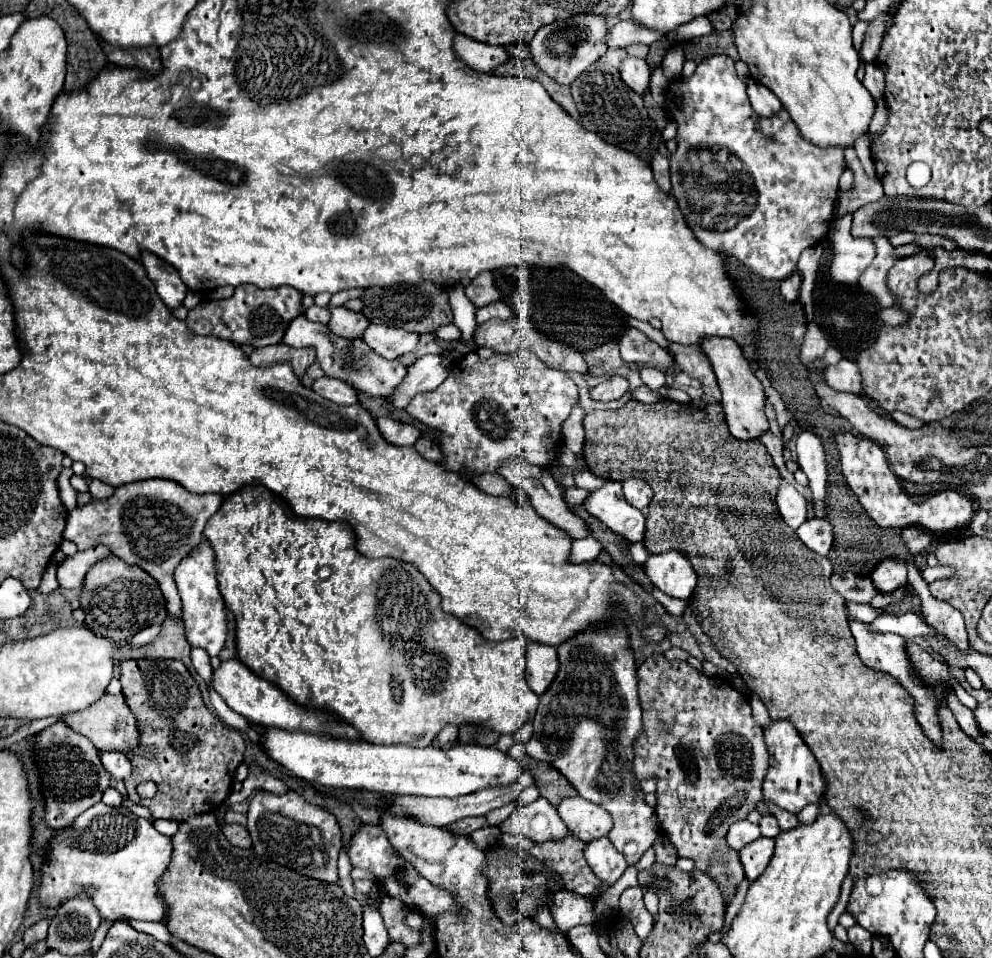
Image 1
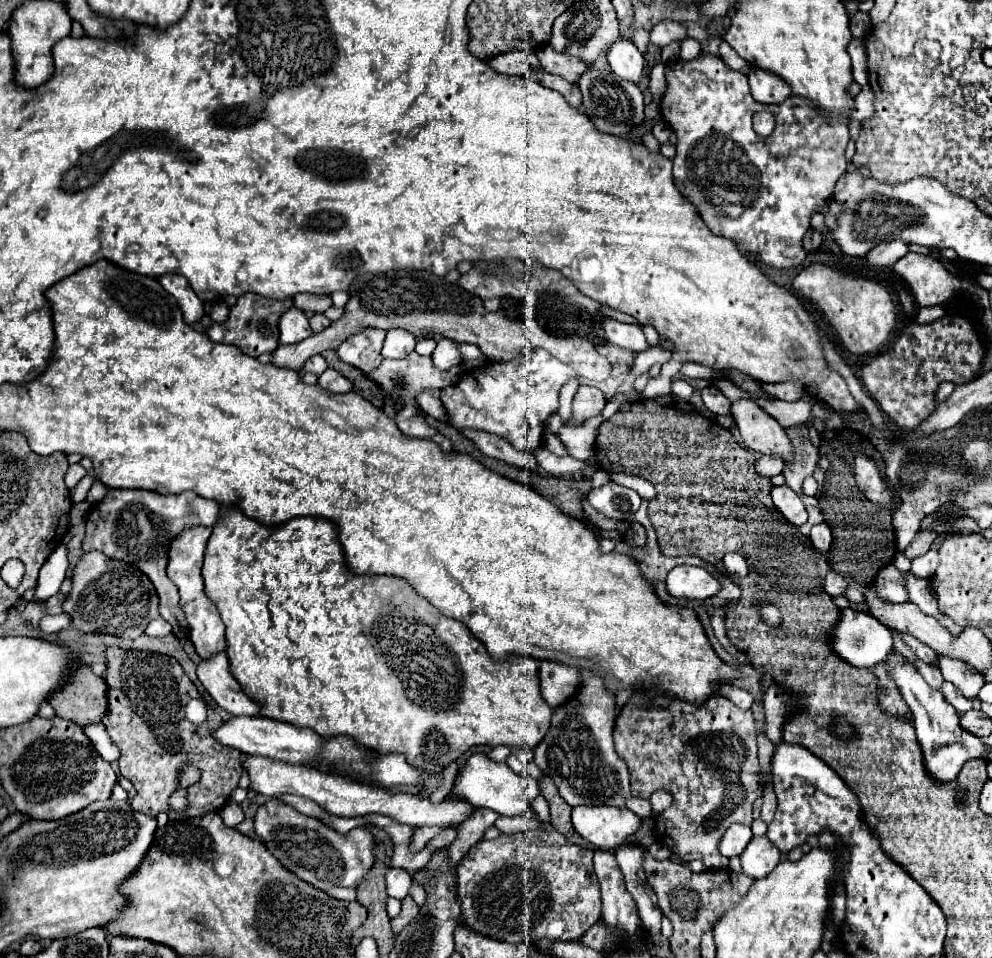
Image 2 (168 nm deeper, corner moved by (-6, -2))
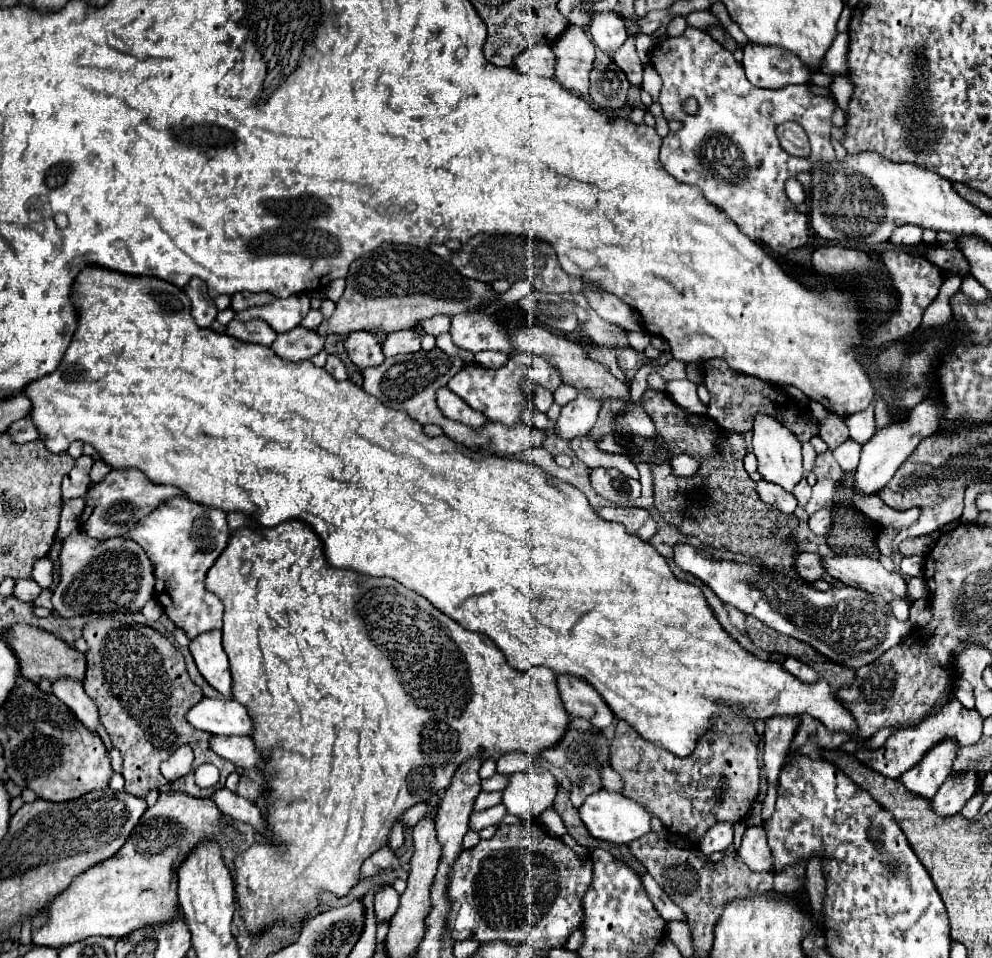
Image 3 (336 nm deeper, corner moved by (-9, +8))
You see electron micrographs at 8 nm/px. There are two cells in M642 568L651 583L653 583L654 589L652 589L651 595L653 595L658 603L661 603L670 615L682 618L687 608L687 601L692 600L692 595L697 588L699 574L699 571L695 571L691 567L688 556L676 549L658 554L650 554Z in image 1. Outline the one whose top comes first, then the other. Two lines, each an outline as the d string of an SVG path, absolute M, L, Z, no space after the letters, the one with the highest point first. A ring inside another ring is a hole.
M676 549L650 554L642 566L654 588L677 600L692 600L699 571L693 570L686 554Z
M656 588L652 589L651 595L653 595L658 603L661 603L670 615L673 615L676 618L682 618L682 616L684 616L685 609L687 608L687 601L677 600L674 597L668 597Z

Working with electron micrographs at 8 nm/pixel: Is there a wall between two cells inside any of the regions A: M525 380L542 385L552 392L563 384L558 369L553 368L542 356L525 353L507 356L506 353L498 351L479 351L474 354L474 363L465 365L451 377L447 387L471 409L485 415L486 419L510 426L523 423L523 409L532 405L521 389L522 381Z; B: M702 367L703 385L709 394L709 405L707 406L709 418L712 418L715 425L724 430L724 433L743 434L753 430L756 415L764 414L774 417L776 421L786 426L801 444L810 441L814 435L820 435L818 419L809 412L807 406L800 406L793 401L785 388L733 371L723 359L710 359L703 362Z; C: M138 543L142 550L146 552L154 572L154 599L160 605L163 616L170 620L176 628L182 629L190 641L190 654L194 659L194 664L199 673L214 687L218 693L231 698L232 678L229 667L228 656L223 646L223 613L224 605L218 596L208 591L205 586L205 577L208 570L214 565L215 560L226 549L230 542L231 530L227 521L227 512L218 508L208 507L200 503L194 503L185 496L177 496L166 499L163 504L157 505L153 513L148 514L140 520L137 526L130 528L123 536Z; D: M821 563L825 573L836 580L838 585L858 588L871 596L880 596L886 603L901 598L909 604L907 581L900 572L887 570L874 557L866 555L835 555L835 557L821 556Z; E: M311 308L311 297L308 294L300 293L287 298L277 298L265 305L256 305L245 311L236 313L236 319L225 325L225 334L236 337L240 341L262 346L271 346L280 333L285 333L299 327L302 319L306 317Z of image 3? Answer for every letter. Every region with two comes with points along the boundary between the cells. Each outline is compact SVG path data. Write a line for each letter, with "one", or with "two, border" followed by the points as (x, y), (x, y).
A: two, border (509, 356), (506, 363), (498, 368), (487, 368), (474, 362)
B: one
C: two, border (220, 630), (213, 629), (200, 632), (192, 639)
D: one
E: two, border (240, 321), (260, 318), (278, 334)

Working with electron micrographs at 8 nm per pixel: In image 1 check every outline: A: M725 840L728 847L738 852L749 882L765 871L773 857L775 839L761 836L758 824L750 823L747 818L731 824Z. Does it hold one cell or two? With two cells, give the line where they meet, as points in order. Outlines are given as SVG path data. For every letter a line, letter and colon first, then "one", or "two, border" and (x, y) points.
A: two, border (762, 836), (748, 842), (738, 852)

